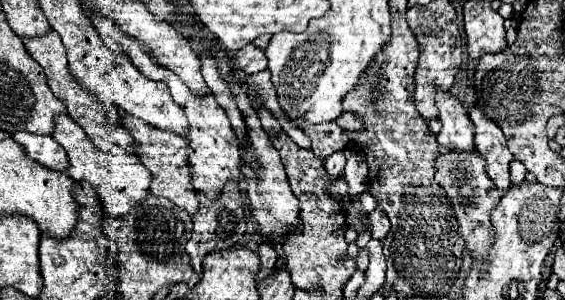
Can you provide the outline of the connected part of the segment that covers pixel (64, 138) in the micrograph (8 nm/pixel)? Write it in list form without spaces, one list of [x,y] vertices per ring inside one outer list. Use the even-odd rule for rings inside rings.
[[[57,115],[55,117],[55,133],[51,135],[59,145],[63,145],[63,149],[67,151],[69,157],[69,169],[67,175],[73,181],[87,181],[93,185],[93,189],[97,191],[99,200],[103,203],[103,211],[110,217],[118,217],[125,215],[135,203],[139,203],[147,191],[149,191],[149,183],[151,183],[151,173],[147,171],[147,167],[143,167],[139,163],[139,157],[133,151],[123,151],[121,147],[113,147],[109,153],[97,149],[85,135],[85,131],[69,119],[69,115]]]

